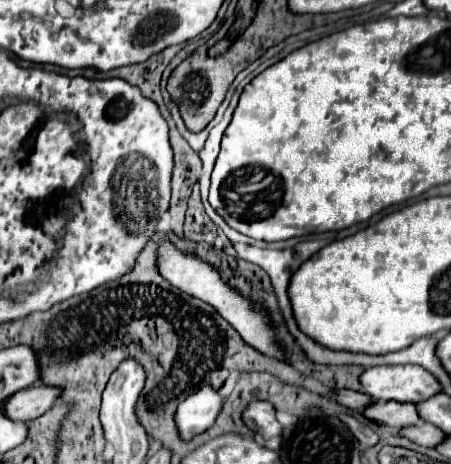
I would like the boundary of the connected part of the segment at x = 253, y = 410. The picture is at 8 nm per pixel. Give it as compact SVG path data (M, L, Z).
M268 401L248 403L242 413L242 419L254 433L260 433L264 439L278 437L282 433L282 427L274 415L274 407Z

